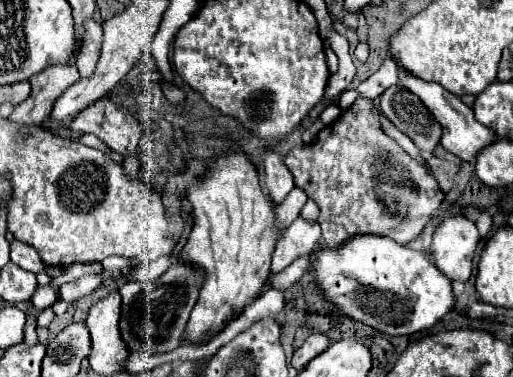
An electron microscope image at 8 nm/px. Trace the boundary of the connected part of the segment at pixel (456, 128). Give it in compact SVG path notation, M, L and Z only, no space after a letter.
M399 69L399 81L401 81L411 93L415 93L415 95L425 103L425 107L433 113L433 117L441 123L441 127L443 127L443 143L441 143L441 145L443 145L449 153L457 155L461 161L471 163L471 161L475 159L475 155L479 155L485 147L489 147L489 145L497 139L495 131L483 127L483 125L473 117L471 107L467 107L457 95L451 95L449 91L445 91L443 87L439 87L439 83L427 83L427 81L415 79L415 77L407 75L403 69Z

